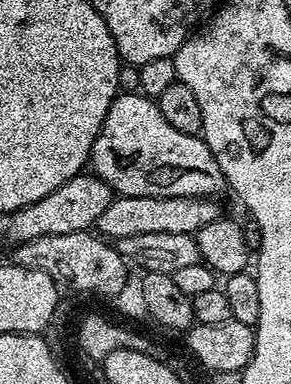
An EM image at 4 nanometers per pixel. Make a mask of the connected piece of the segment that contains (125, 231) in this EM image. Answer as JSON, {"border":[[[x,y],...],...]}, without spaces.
{"border":[[[116,195],[111,204],[101,214],[97,225],[100,237],[111,242],[121,238],[129,238],[133,234],[185,234],[196,233],[199,229],[209,226],[209,222],[220,219],[221,212],[215,205],[216,201],[201,196],[185,198],[157,198],[156,196],[121,196]]]}

